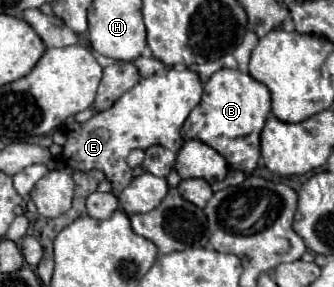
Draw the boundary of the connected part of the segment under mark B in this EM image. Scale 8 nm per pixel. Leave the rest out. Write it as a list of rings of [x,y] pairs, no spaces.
[[[237,63],[237,70],[229,70],[229,68],[223,68],[223,70],[219,70],[219,72],[215,72],[215,74],[213,74],[213,76],[211,76],[211,78],[209,78],[207,82],[205,82],[205,86],[203,86],[203,96],[201,96],[201,102],[199,102],[199,104],[197,104],[197,106],[195,106],[195,108],[191,110],[191,114],[189,114],[189,118],[185,120],[185,124],[183,124],[183,128],[181,128],[181,136],[183,136],[183,140],[191,140],[191,138],[193,138],[193,140],[201,140],[201,142],[205,142],[205,144],[209,144],[209,146],[213,146],[213,148],[215,148],[215,150],[217,150],[217,152],[219,152],[219,154],[221,154],[221,156],[223,156],[223,158],[227,160],[227,164],[229,164],[229,166],[231,166],[233,170],[241,170],[241,172],[245,172],[245,174],[251,174],[251,172],[253,172],[253,170],[257,168],[257,162],[259,162],[259,156],[261,156],[261,152],[259,152],[259,136],[261,136],[261,130],[263,130],[263,126],[265,126],[265,120],[267,120],[267,114],[269,114],[269,112],[271,112],[271,92],[269,92],[269,88],[267,88],[265,84],[261,84],[261,82],[257,82],[257,80],[253,80],[253,78],[249,76],[249,69],[248,72],[241,72],[241,70],[238,69],[238,63]]]

